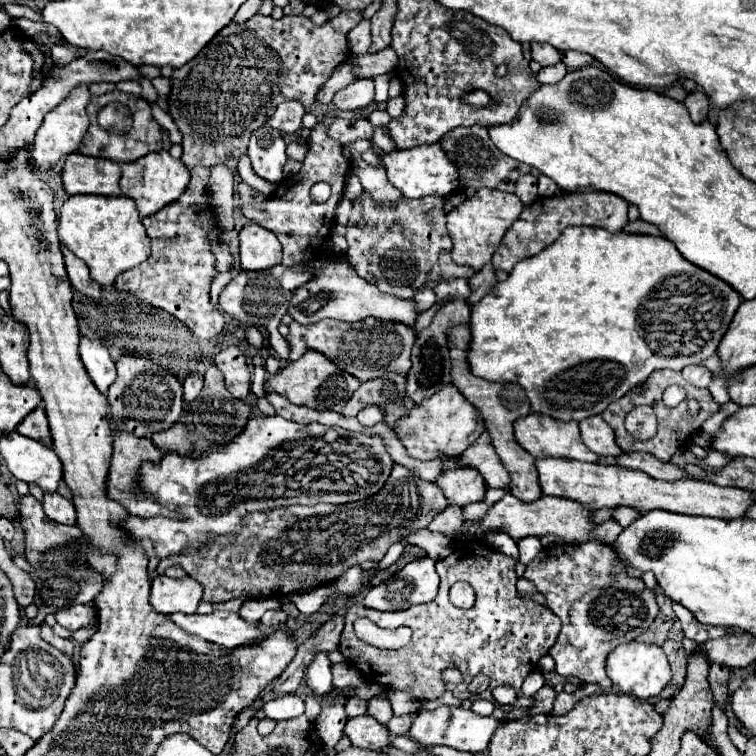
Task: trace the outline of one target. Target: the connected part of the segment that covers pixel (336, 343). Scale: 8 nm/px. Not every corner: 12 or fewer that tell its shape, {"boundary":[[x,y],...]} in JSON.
{"boundary":[[289,324],[291,354],[323,352],[361,382],[407,374],[403,324]]}

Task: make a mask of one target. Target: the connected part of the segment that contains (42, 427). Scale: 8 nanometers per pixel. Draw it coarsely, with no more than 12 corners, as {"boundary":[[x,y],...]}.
{"boundary":[[43,406],[29,412],[17,432],[51,446]]}

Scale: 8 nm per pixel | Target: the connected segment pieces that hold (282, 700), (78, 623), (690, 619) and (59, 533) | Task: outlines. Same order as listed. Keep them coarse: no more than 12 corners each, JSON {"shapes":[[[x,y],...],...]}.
{"shapes":[[[295,694],[277,696],[263,706],[271,720],[287,720],[305,712]],[[89,604],[61,608],[57,622],[71,634],[95,622]],[[679,604],[673,610],[687,638],[703,644],[711,638],[737,634],[737,628],[709,626]],[[31,494],[19,498],[25,558],[83,536],[77,524],[50,520]]]}

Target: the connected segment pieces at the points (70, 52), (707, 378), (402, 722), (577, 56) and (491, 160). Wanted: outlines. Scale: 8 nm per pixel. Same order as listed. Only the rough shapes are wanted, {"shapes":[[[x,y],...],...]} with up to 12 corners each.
{"shapes":[[[54,46],[50,54],[53,63],[69,64],[78,58],[74,49]],[[685,366],[681,374],[689,384],[707,388],[713,372],[705,366]],[[393,716],[387,724],[393,736],[407,736],[411,716]],[[563,52],[561,60],[569,70],[595,62],[583,52]],[[487,128],[439,138],[457,166],[459,190],[513,192],[527,164],[505,156]]]}

